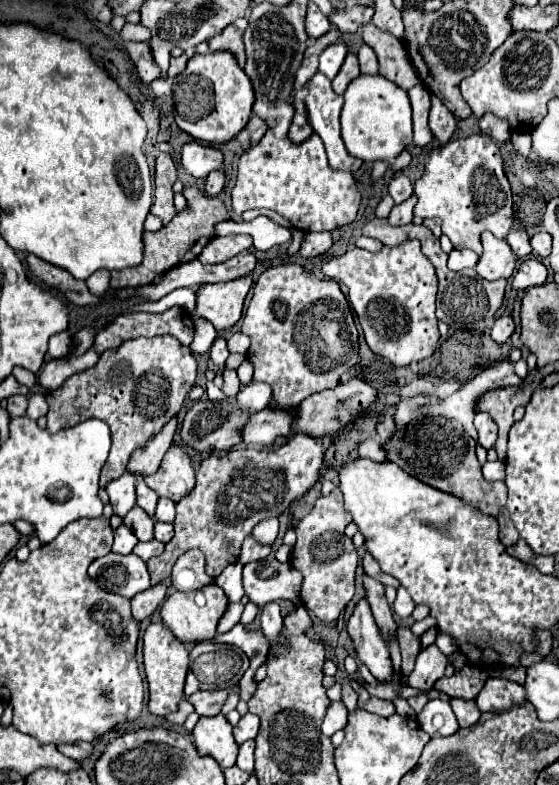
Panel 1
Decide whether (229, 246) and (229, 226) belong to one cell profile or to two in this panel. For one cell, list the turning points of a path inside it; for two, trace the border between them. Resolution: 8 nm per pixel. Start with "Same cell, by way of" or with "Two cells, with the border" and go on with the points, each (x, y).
Two cells, with the border (215, 237), (225, 237), (233, 234), (249, 234), (249, 236), (253, 237), (254, 247)

